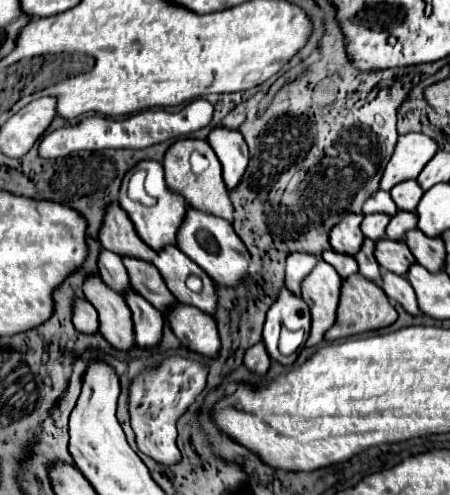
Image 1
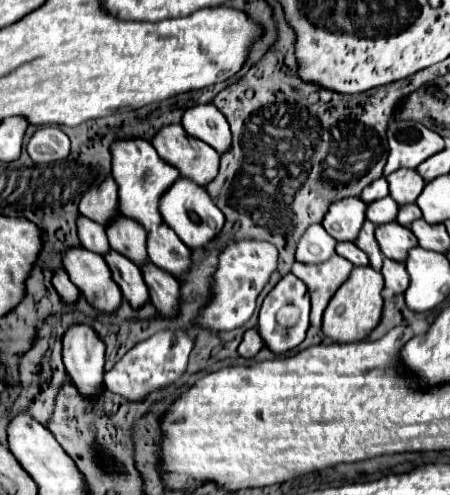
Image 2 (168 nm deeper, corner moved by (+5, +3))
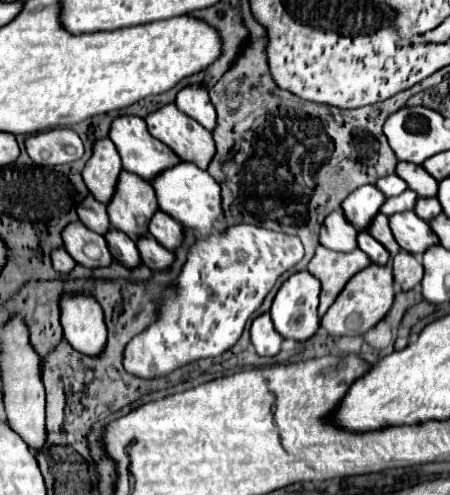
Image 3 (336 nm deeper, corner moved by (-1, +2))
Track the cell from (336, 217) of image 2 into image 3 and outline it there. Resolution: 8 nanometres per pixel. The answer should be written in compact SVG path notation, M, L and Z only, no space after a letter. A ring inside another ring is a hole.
M373 185L361 187L359 191L353 191L343 203L343 215L345 219L357 227L359 231L365 231L373 217L379 213L379 207L385 203L385 197L381 195L381 191L377 191Z

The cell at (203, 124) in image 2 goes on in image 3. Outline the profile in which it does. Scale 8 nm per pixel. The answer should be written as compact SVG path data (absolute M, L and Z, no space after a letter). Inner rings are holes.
M185 87L177 95L177 109L195 119L207 131L215 131L217 127L217 113L209 101L209 95L201 87Z

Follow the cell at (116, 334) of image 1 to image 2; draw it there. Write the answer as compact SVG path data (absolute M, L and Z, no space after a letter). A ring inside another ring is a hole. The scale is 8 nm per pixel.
M71 246L63 254L63 268L91 306L103 312L115 312L119 308L123 294L113 282L111 270L101 254L83 250L83 246Z

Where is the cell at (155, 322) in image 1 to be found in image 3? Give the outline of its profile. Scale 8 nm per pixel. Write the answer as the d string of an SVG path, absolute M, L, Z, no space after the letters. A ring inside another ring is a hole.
M111 229L105 239L107 239L107 245L109 245L109 251L111 251L113 259L121 261L127 269L135 269L135 267L141 265L137 245L135 245L135 241L127 239L127 235L121 235L121 231Z

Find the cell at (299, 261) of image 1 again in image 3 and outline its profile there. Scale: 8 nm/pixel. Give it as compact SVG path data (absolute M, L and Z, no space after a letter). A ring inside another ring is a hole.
M337 209L333 213L329 213L321 225L321 231L319 231L319 243L325 247L325 249L331 249L331 251L339 251L339 253L349 253L353 249L357 249L357 243L355 243L355 235L359 231L353 229L347 219L343 219L343 211Z

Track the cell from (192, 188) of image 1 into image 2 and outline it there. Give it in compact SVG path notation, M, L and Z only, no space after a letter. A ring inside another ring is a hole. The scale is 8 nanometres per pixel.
M179 124L163 126L153 138L151 144L159 156L173 164L183 176L191 178L199 186L207 186L219 170L219 154L205 142L197 142L199 148L193 148L189 134Z

